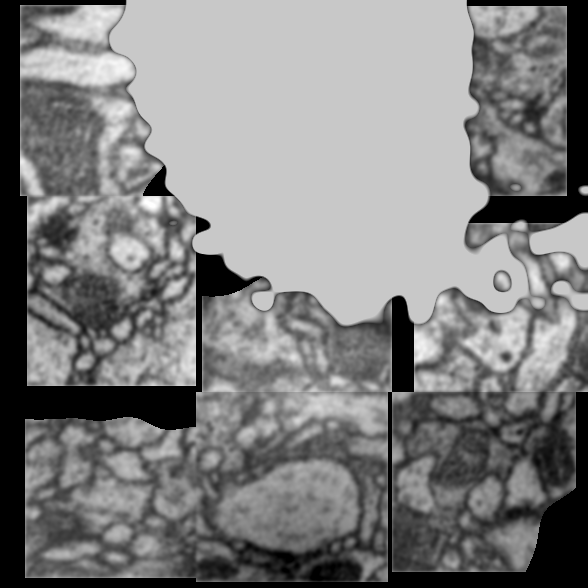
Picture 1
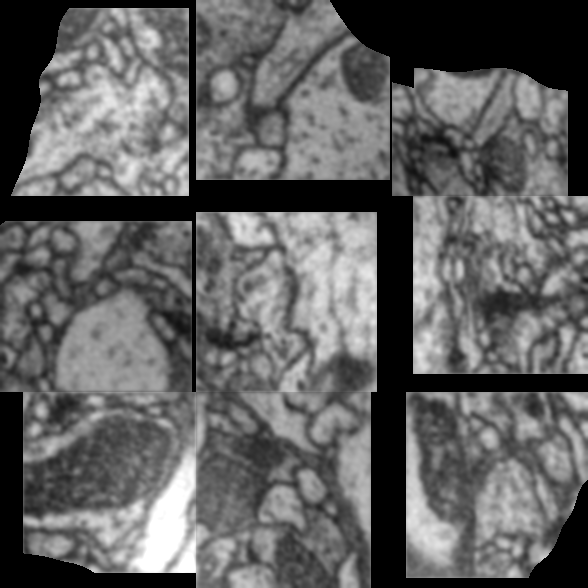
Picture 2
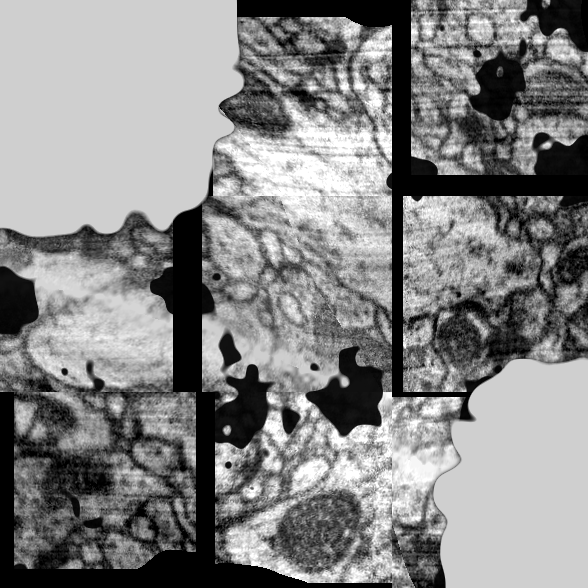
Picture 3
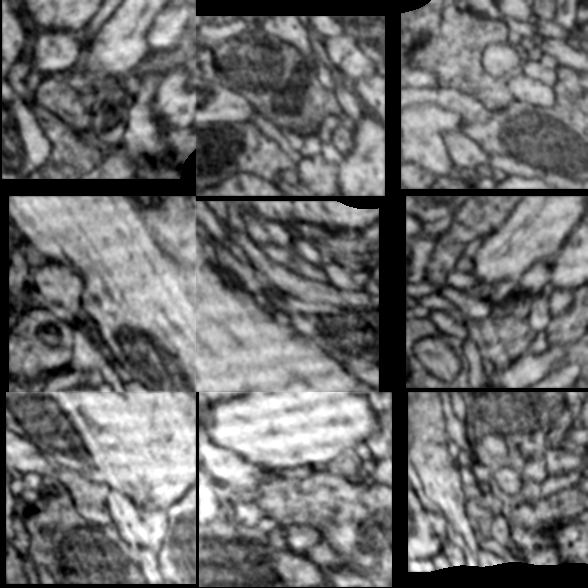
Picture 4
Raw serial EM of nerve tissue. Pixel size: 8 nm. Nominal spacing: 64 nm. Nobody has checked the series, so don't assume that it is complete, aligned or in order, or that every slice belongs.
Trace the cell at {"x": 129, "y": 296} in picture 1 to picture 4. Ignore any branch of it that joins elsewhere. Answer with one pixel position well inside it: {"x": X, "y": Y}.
{"x": 453, "y": 50}

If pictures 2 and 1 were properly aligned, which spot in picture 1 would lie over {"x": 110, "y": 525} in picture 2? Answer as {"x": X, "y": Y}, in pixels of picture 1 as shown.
{"x": 113, "y": 116}

